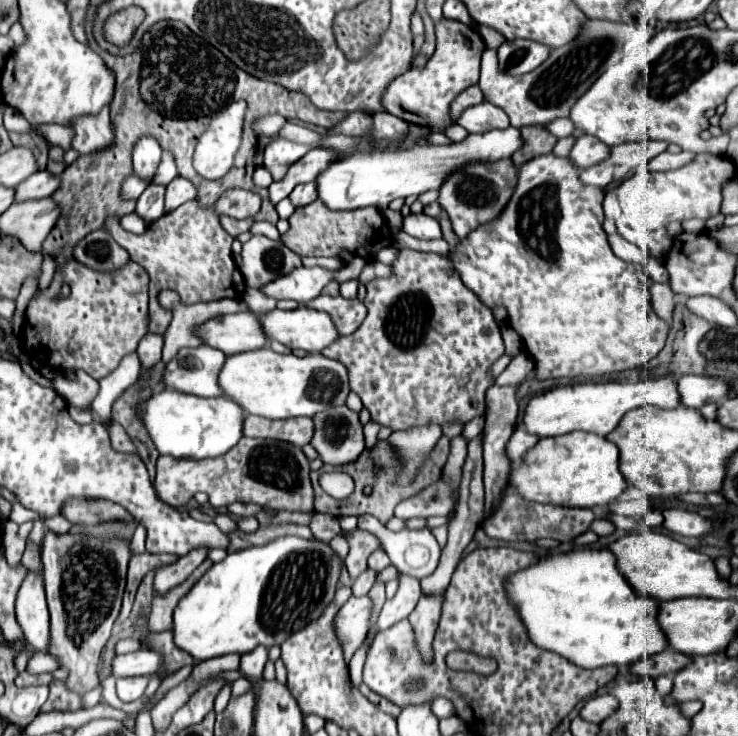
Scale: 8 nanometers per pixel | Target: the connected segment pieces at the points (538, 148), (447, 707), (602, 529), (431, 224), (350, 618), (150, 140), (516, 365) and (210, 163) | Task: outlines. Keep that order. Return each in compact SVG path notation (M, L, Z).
M522 127L520 133L522 133L522 147L512 155L516 167L538 155L550 153L556 143L556 137L550 135L544 127Z
M444 697L434 699L432 707L434 707L434 715L438 715L438 719L444 719L444 717L454 715L454 705L452 705L452 701L448 701L448 699L444 699Z
M594 519L592 525L590 525L590 531L594 531L600 537L604 537L604 535L614 533L614 525L610 521L606 521L606 519Z
M424 213L408 215L408 217L404 219L402 231L406 231L408 235L412 235L412 237L416 237L416 239L440 239L440 237L442 237L438 221L436 221L434 217L424 215Z
M368 595L364 597L350 597L346 605L342 605L342 611L338 611L334 619L334 629L338 631L338 637L342 639L344 651L346 651L346 666L349 666L354 651L364 643L368 629L370 629L370 617L374 603Z
M142 135L138 137L134 151L132 151L132 163L134 163L134 171L138 171L144 179L152 179L154 171L160 163L160 143L156 137L152 135Z
M520 353L516 355L510 365L498 375L500 385L510 385L510 383L520 383L526 375L530 375L530 371L534 371L534 361L528 353Z
M228 101L218 113L214 113L210 119L208 129L202 133L196 145L194 153L194 169L204 177L204 179L222 179L232 167L234 167L234 155L240 149L242 143L242 127L244 127L244 113L247 104L245 101Z

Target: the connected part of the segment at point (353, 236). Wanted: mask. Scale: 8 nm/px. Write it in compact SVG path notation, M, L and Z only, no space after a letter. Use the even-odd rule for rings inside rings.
M320 199L308 203L306 207L296 207L294 215L288 219L290 229L282 235L282 241L294 253L308 257L338 257L338 251L350 251L364 259L370 259L374 239L382 237L380 231L384 227L384 219L378 215L376 207L364 207L358 211L332 211Z

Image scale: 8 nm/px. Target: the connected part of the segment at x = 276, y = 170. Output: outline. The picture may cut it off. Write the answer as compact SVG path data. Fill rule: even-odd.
M276 139L264 151L264 167L272 173L274 181L278 181L278 179L282 179L282 175L286 175L288 167L294 161L298 161L302 155L306 155L312 149L316 149L316 147L292 143L288 139Z

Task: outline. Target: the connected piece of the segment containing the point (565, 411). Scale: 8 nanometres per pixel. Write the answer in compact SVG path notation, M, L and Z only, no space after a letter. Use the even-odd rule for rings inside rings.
M660 377L660 379L642 379L638 383L578 383L556 387L542 395L530 399L524 411L524 425L530 433L538 437L556 437L572 431L590 431L598 435L608 435L620 423L620 419L636 407L642 405L656 405L662 409L676 409L680 407L680 393L676 377Z

